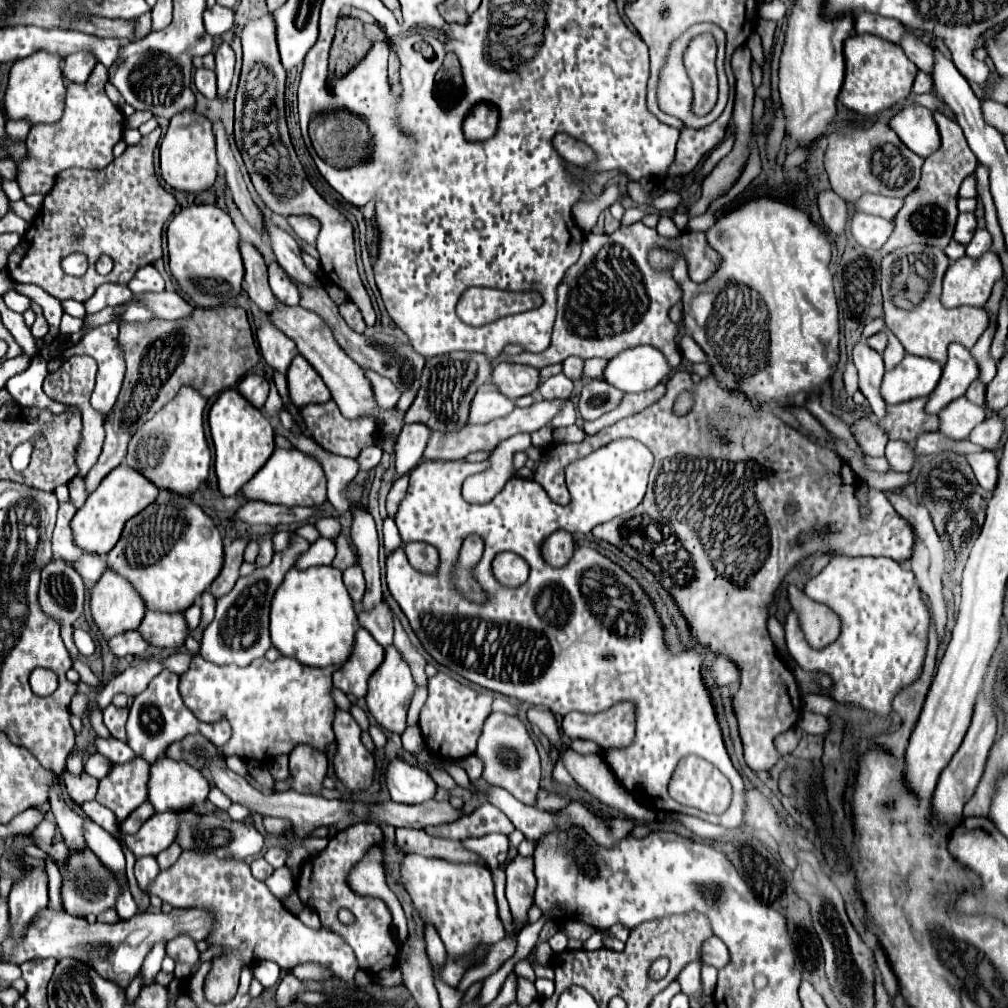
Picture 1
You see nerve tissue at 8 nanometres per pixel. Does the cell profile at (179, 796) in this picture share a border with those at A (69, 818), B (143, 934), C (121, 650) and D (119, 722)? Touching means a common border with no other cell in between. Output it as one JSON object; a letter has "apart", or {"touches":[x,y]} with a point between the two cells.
{"A":"apart","B":"apart","C":"apart","D":"apart"}

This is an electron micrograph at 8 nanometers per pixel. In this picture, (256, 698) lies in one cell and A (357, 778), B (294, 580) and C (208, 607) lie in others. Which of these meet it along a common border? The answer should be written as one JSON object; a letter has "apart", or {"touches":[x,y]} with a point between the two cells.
{"A":{"touches":[332,723]},"B":{"touches":[307,664]},"C":"apart"}

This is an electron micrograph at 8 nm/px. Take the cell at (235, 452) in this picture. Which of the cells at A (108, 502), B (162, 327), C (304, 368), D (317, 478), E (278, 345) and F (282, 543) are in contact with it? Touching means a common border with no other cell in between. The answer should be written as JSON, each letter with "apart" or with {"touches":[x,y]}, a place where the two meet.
{"A":"apart","B":{"touches":[226,389]},"C":"apart","D":{"touches":[260,468]},"E":"apart","F":"apart"}

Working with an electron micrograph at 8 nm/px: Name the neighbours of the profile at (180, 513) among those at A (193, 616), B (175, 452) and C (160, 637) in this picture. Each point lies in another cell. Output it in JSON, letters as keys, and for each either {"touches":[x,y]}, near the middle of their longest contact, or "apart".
{"A":{"touches":[191,604]},"B":{"touches":[175,491]},"C":{"touches":[164,611]}}

